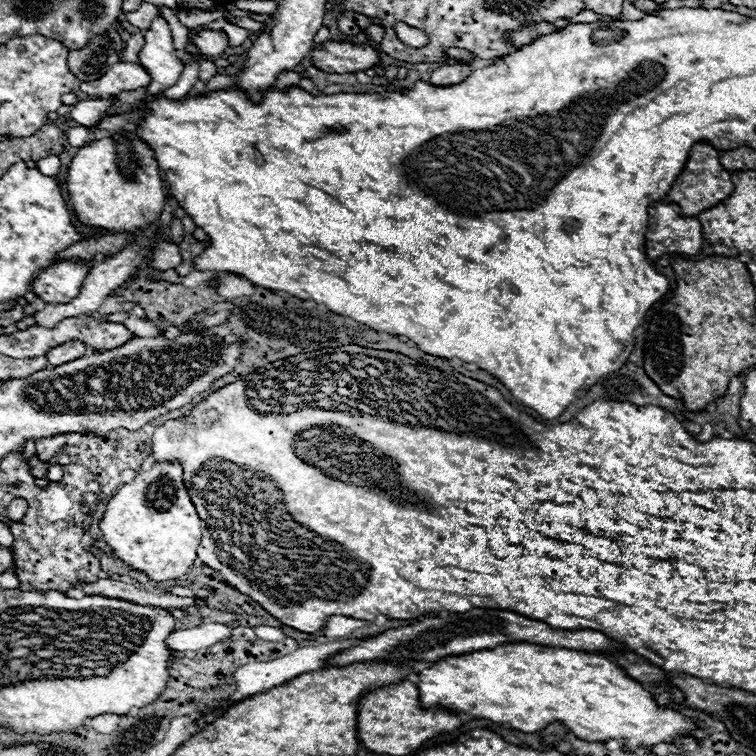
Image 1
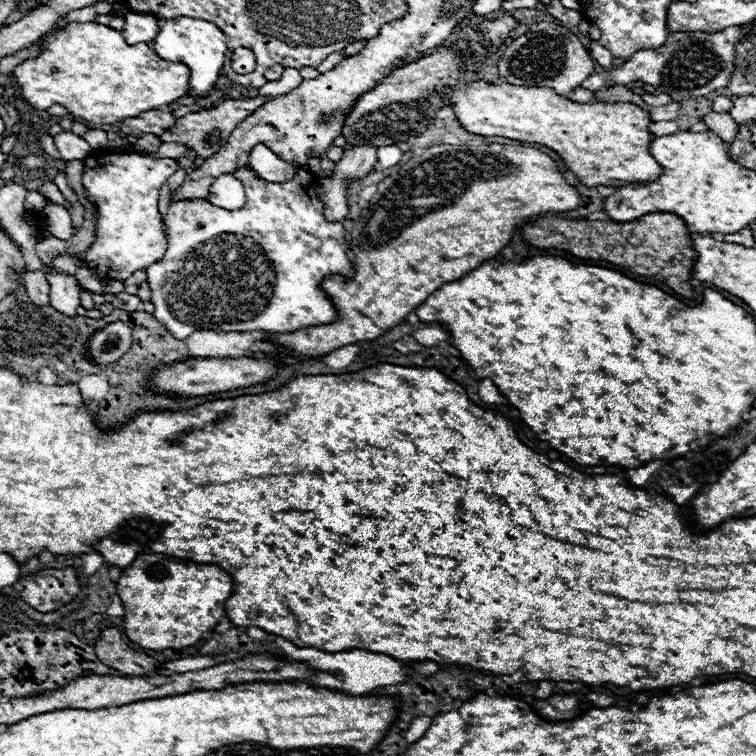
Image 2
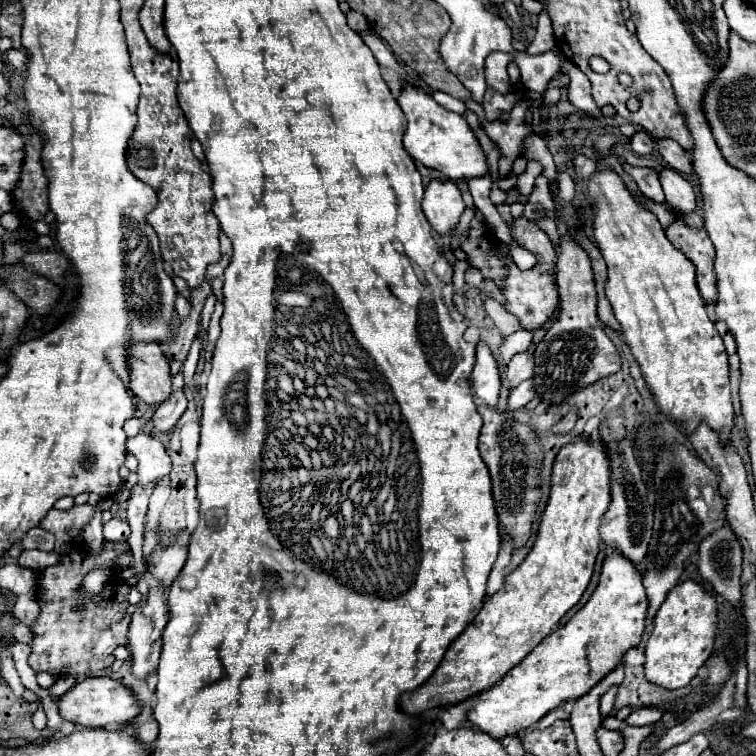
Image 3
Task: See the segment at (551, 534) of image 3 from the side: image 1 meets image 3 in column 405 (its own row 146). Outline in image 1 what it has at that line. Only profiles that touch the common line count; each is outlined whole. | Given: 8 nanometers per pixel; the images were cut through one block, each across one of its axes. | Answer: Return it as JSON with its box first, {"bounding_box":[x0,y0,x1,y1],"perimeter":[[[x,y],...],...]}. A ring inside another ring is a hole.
{"bounding_box":[666,142,734,216],"perimeter":[[[698,142],[688,156],[688,162],[686,162],[682,176],[678,176],[676,182],[672,184],[672,188],[666,196],[666,202],[678,204],[680,212],[684,216],[698,216],[700,212],[720,204],[722,200],[726,200],[732,192],[734,192],[734,184],[730,180],[728,170],[724,170],[722,164],[720,164],[720,152],[706,142]]]}

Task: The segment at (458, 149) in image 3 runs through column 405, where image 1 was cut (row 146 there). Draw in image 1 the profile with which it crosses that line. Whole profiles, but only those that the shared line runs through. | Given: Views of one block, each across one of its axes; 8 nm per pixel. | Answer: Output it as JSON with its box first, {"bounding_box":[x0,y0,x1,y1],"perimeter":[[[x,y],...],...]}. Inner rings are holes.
{"bounding_box":[66,138,166,234],"perimeter":[[[102,138],[92,142],[90,146],[82,146],[70,162],[68,176],[66,176],[66,192],[70,196],[70,204],[74,208],[74,216],[82,226],[98,228],[108,234],[128,232],[134,234],[150,224],[154,224],[166,202],[162,190],[162,178],[158,166],[154,162],[152,150],[142,140],[132,140],[134,152],[140,158],[140,170],[136,174],[136,182],[126,182],[116,166],[114,156],[114,140]]]}

